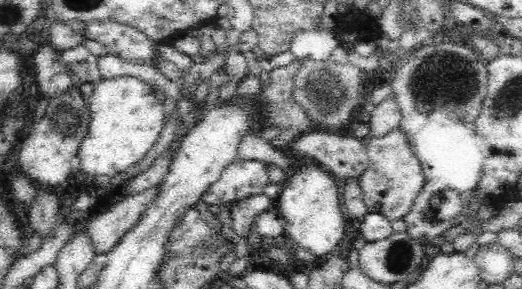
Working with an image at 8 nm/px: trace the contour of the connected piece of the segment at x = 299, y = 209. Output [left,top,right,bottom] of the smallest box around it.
[275,165,347,261]

